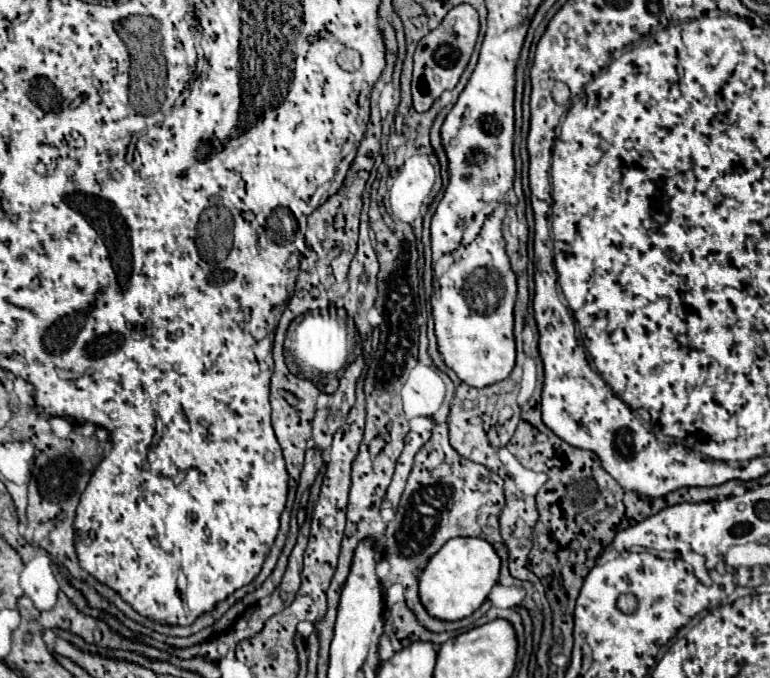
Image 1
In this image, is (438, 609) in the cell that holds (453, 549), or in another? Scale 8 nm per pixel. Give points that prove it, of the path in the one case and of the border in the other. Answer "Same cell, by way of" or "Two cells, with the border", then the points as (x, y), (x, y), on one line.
Same cell, by way of (451, 590)

